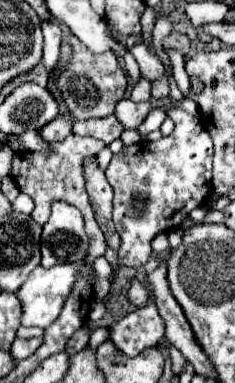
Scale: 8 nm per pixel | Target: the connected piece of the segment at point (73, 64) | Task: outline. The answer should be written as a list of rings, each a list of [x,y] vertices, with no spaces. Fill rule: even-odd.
[[[62,32],[62,38],[70,44],[72,56],[66,64],[66,68],[58,74],[56,86],[62,94],[64,104],[68,106],[70,114],[76,120],[88,120],[88,118],[102,118],[110,116],[114,112],[114,106],[118,100],[122,100],[126,92],[126,76],[120,68],[114,52],[102,52],[94,54],[90,52],[78,38],[74,38],[70,32]]]

